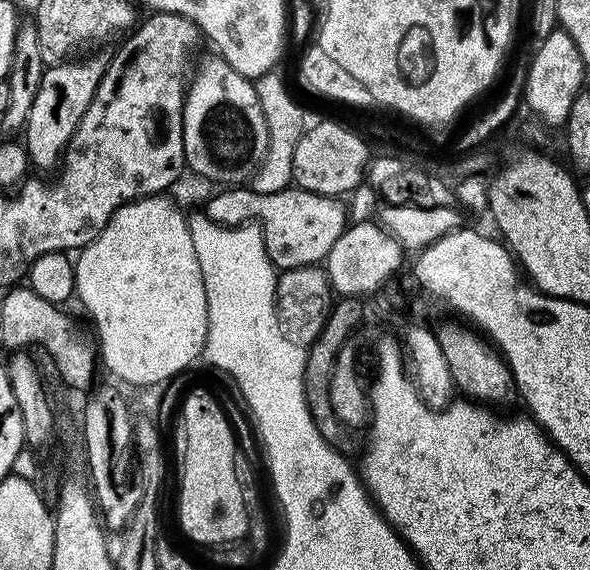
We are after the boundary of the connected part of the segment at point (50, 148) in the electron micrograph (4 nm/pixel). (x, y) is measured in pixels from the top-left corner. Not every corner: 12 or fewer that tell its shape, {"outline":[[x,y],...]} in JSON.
{"outline":[[110,61],[46,67],[25,119],[34,169],[56,169]]}

